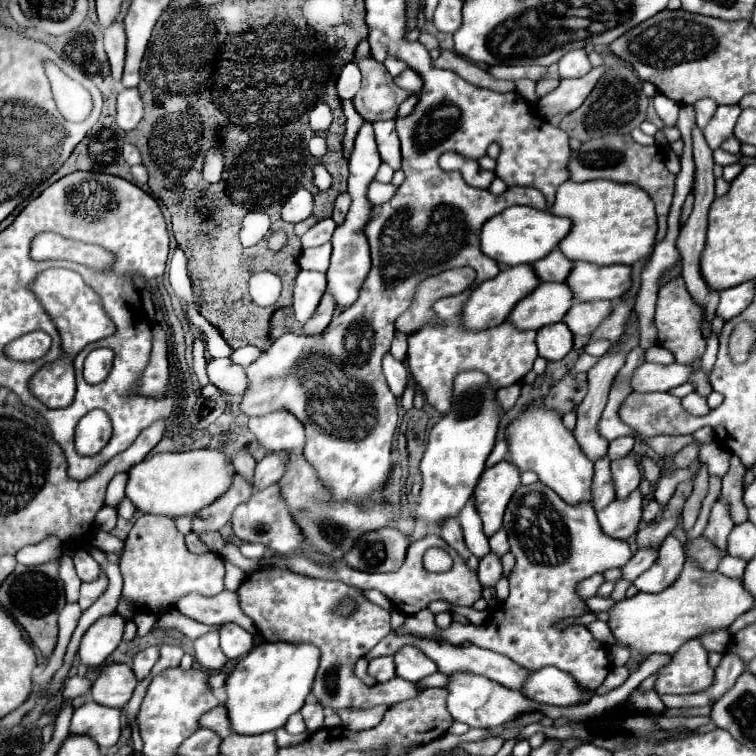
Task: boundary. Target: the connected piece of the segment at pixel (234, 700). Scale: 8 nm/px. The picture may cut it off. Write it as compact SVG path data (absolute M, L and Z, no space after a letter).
M263 642L237 662L225 680L227 716L231 732L243 736L257 736L275 732L285 726L291 714L299 712L319 666L319 650L311 644L271 644Z

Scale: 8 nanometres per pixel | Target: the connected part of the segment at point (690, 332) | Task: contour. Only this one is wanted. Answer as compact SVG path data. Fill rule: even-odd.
M681 276L671 280L669 284L665 284L659 290L659 298L657 298L657 310L655 310L655 326L657 326L657 332L659 332L657 334L657 344L671 350L679 364L693 364L693 362L701 360L701 356L705 352L705 346L707 346L707 342L701 336L703 316L705 316L705 308L699 306L691 298L691 294L687 292Z

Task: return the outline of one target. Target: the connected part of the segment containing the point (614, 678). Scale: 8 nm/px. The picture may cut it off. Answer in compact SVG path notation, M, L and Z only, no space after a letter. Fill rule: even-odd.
M613 668L613 670L609 672L609 676L605 678L605 682L597 688L597 692L599 692L599 694L605 694L605 692L621 686L621 684L627 680L627 676L629 676L629 674L627 674L625 668Z

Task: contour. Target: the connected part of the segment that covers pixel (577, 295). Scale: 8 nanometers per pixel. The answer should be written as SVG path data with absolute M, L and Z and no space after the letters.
M575 262L565 284L569 284L575 302L613 300L631 286L631 266L595 266L589 262Z

